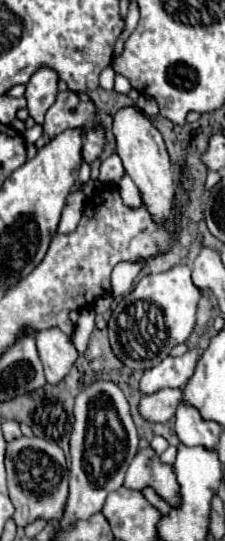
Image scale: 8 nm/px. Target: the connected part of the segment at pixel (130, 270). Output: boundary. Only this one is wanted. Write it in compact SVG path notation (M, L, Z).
M123 262L119 264L113 274L111 274L111 282L113 282L113 296L121 296L121 294L127 294L133 280L137 278L141 270L141 264L129 264L129 262Z

